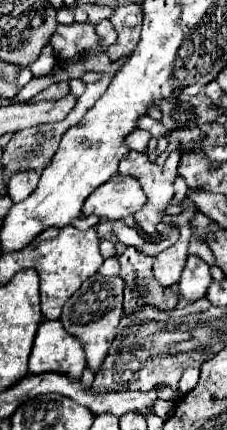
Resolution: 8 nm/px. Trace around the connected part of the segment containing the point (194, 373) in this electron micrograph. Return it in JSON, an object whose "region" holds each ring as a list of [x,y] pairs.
{"region":[[[187,368],[187,372],[183,372],[183,376],[179,380],[179,392],[183,394],[183,392],[193,390],[197,380],[199,380],[199,368]]]}

